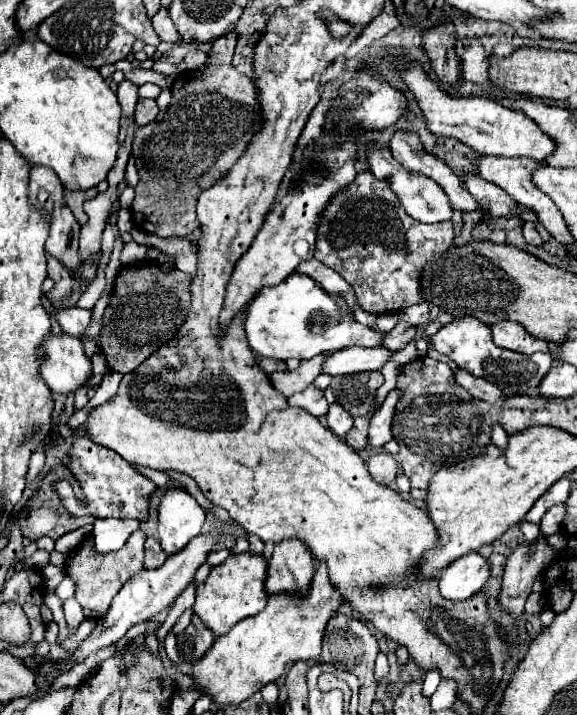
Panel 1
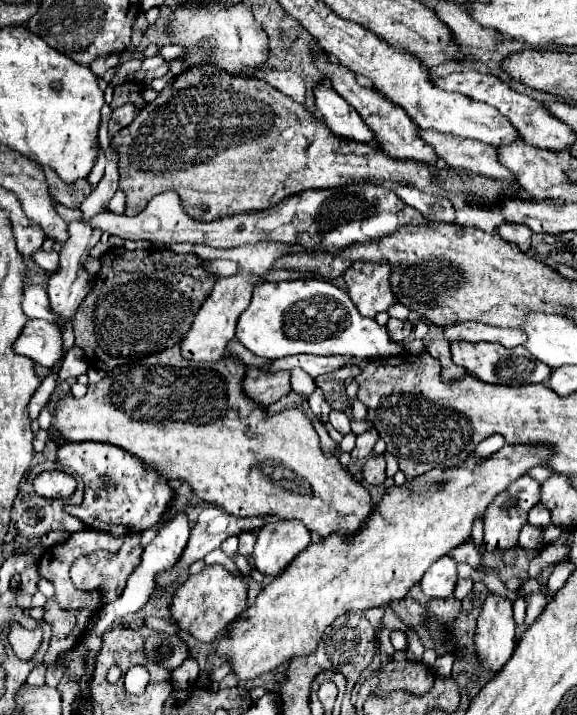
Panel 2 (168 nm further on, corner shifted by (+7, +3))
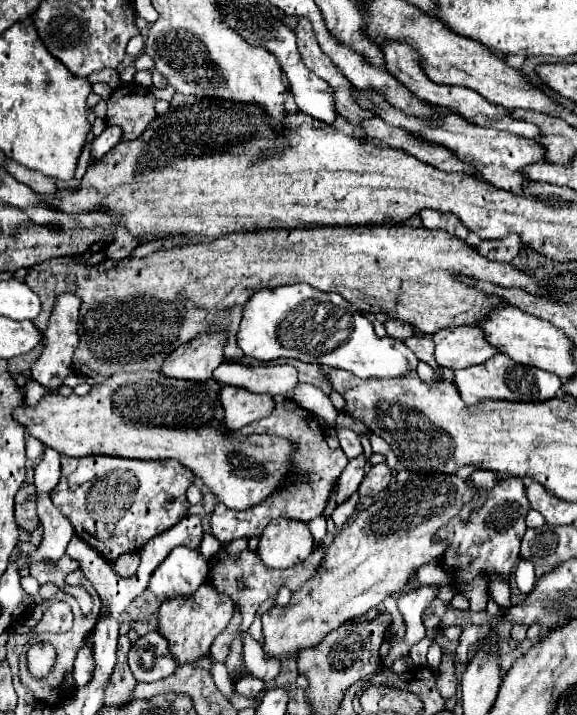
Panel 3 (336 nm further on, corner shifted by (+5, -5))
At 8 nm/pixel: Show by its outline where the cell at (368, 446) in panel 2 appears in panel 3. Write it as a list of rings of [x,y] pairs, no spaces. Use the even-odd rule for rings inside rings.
[[[359,454],[357,458],[349,460],[349,464],[345,466],[345,470],[343,470],[341,476],[339,476],[337,492],[335,492],[335,496],[331,498],[331,502],[329,502],[327,508],[325,508],[325,516],[329,516],[341,502],[345,502],[345,500],[359,488],[361,480],[363,480],[363,476],[365,476],[365,472],[363,472],[365,462],[367,462],[365,454]]]

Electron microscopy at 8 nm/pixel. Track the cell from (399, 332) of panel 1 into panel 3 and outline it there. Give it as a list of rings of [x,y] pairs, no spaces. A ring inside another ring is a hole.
[[[387,320],[385,328],[387,328],[387,336],[391,336],[395,340],[401,340],[401,342],[405,342],[407,338],[411,338],[413,332],[415,332],[411,324],[401,322],[401,320]]]

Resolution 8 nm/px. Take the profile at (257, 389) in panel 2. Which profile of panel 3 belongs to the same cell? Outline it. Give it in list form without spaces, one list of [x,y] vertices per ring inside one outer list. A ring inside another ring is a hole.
[[[223,386],[221,404],[225,408],[225,426],[229,430],[241,430],[245,424],[269,416],[275,400],[271,394],[255,394],[237,386]]]

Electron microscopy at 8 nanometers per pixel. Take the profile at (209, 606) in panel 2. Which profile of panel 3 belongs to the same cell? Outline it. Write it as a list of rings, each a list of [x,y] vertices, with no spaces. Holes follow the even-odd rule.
[[[205,582],[197,594],[191,594],[189,598],[167,598],[159,608],[159,632],[167,638],[169,648],[177,660],[177,664],[195,662],[209,654],[213,640],[223,632],[223,628],[229,624],[233,616],[233,600],[215,590],[211,582]]]

